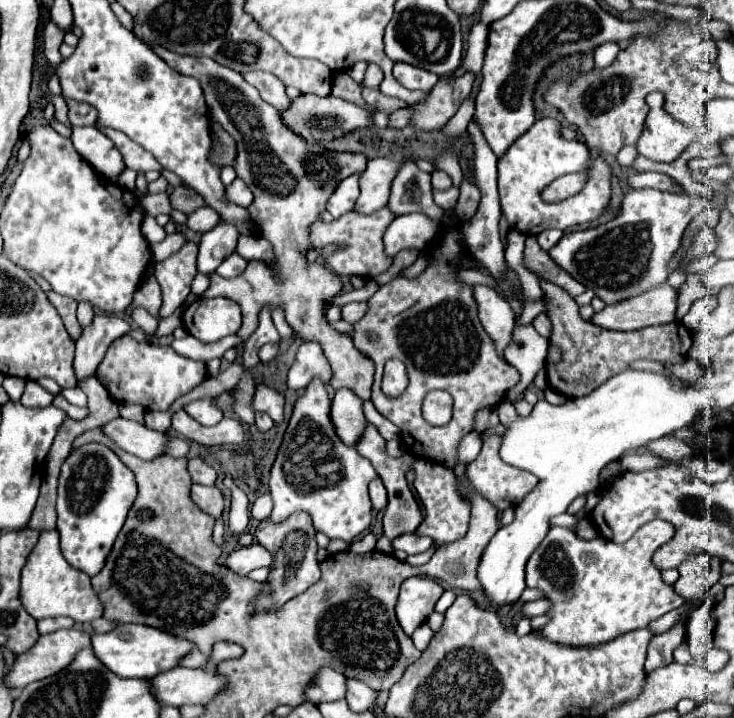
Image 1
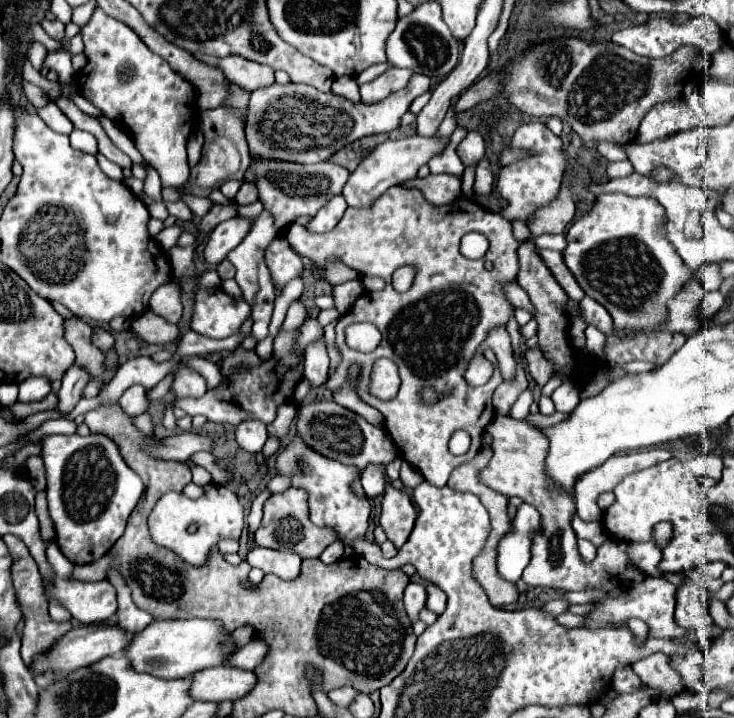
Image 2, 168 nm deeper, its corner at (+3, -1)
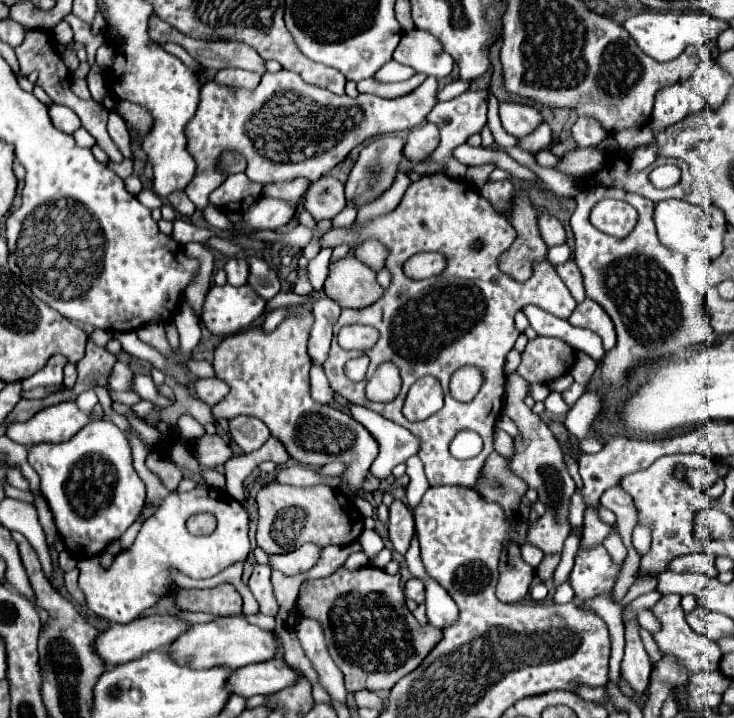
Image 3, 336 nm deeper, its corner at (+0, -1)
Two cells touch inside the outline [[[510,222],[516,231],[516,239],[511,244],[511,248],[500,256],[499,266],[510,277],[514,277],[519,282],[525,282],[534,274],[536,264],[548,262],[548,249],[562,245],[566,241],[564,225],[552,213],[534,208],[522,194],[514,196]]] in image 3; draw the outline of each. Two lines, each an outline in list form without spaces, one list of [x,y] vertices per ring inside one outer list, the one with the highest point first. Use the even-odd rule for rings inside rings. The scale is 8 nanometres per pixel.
[[[515,194],[510,222],[516,231],[511,248],[499,259],[500,269],[519,282],[527,281],[534,274],[534,266],[548,262],[548,245],[541,238],[538,228],[538,208],[522,194]]]
[[[540,210],[537,218],[541,238],[548,247],[562,245],[566,241],[564,225],[552,213]]]

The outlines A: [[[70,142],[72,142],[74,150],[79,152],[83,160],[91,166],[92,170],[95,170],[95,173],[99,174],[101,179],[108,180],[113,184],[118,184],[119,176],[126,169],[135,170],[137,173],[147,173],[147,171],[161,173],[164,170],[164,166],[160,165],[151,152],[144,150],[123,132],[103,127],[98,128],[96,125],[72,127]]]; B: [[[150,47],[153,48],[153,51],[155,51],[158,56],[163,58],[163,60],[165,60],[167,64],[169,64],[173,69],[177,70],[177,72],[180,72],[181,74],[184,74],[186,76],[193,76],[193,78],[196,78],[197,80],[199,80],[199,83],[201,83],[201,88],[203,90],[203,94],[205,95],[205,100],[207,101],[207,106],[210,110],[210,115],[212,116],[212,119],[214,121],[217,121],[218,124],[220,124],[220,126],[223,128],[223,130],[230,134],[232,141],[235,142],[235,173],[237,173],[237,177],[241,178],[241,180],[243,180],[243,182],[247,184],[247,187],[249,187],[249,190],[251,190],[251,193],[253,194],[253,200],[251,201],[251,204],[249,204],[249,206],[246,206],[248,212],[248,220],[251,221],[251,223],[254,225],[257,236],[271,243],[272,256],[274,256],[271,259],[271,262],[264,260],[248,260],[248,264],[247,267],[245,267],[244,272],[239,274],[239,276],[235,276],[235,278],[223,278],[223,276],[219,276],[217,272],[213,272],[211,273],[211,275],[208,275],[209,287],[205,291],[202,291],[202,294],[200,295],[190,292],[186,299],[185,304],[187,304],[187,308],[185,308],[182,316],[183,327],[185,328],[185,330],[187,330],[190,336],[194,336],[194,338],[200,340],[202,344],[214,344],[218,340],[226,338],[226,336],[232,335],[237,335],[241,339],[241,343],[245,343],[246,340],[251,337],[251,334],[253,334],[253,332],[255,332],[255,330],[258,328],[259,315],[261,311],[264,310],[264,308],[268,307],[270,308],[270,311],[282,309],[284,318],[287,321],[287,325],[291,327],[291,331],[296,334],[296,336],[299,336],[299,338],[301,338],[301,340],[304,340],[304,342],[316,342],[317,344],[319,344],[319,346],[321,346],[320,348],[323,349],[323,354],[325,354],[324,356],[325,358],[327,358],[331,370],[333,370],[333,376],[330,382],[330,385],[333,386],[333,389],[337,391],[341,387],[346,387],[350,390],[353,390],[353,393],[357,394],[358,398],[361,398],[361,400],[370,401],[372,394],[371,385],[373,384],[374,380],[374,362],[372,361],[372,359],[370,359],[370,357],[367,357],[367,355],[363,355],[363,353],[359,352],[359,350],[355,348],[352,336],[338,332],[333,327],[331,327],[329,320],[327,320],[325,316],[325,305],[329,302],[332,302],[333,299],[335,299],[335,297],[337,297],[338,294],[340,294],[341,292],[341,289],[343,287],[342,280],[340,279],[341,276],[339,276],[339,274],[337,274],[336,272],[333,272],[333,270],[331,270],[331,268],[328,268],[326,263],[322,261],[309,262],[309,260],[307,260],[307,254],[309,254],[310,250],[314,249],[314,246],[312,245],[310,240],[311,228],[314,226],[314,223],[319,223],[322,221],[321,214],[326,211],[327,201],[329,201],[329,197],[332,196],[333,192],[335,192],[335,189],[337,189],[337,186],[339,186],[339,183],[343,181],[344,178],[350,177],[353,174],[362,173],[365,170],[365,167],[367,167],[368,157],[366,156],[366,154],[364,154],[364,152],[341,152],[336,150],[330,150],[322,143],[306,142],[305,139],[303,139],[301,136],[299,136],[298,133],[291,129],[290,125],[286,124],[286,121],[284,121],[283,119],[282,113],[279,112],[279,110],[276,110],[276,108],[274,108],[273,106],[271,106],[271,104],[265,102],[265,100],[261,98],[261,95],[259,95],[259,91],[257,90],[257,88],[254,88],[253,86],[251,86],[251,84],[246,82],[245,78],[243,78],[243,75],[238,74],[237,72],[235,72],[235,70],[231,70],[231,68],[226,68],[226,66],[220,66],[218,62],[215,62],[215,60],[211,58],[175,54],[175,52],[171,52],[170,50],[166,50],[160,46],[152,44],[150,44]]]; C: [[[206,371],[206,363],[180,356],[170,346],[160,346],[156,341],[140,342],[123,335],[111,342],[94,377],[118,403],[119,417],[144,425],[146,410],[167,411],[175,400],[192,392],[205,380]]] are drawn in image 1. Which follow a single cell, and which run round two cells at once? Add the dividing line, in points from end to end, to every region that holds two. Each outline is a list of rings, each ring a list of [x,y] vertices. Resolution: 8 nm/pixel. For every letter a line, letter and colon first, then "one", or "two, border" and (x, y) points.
A: two, border (98, 128), (118, 149), (127, 168)
B: two, border (187, 305), (200, 297), (229, 297), (241, 311), (241, 322), (236, 334)
C: two, border (118, 403), (138, 403), (145, 410)

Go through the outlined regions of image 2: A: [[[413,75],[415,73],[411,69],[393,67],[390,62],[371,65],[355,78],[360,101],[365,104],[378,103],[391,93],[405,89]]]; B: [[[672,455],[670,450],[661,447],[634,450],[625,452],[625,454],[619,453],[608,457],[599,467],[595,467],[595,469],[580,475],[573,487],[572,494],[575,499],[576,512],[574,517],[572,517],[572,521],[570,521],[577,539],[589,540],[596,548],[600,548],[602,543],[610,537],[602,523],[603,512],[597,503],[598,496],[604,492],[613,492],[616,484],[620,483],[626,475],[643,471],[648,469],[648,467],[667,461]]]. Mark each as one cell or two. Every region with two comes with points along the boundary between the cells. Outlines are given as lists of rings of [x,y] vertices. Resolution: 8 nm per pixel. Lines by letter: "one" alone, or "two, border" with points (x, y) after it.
A: two, border (391, 66), (375, 78), (359, 85)
B: two, border (576, 511), (577, 515), (584, 521), (601, 521)

